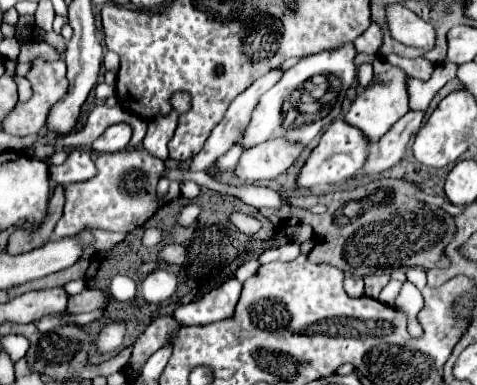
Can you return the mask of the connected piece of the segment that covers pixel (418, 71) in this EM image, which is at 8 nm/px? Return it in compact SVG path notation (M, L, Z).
M390 54L386 57L386 60L397 68L401 68L407 76L413 76L413 78L419 78L419 80L429 80L433 70L435 70L435 66L425 58L405 60L405 58L399 58L396 54Z

